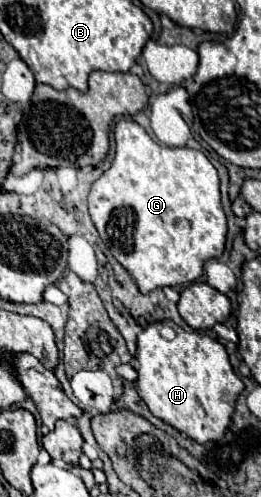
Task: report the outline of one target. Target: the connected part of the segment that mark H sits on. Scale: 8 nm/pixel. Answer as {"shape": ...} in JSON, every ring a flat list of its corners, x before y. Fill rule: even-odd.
{"shape":[[159,321,149,325,137,341,137,391,147,403,149,411,177,431,187,433,197,443,219,441,235,411,235,401,245,389,235,375,225,347,209,335,183,331,173,321],[163,327,175,331,173,339,161,335]]}

